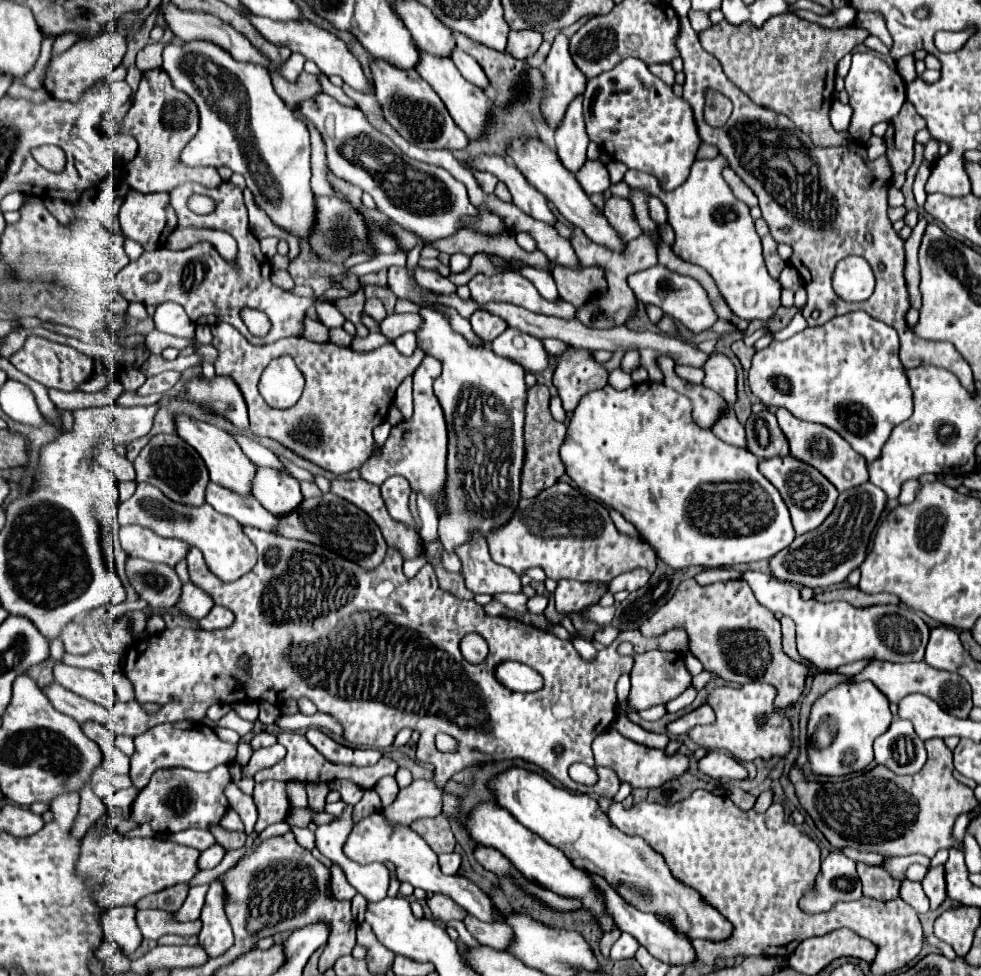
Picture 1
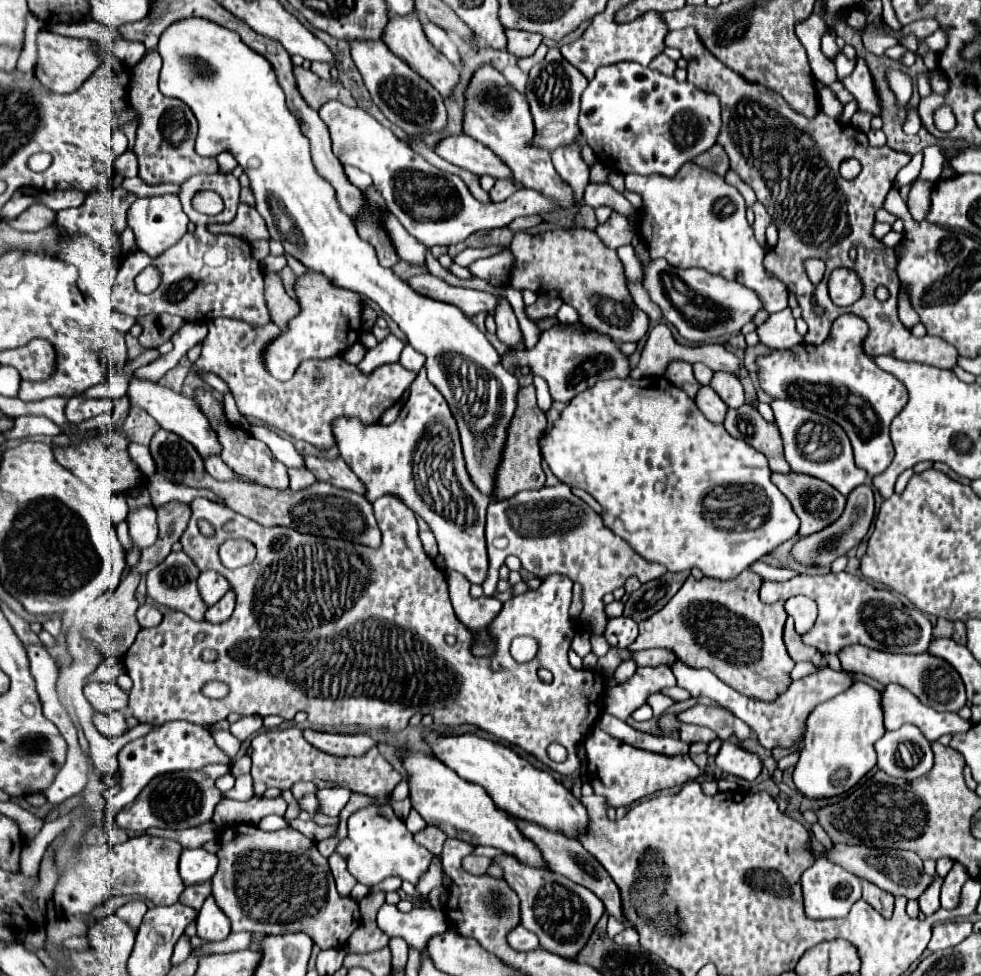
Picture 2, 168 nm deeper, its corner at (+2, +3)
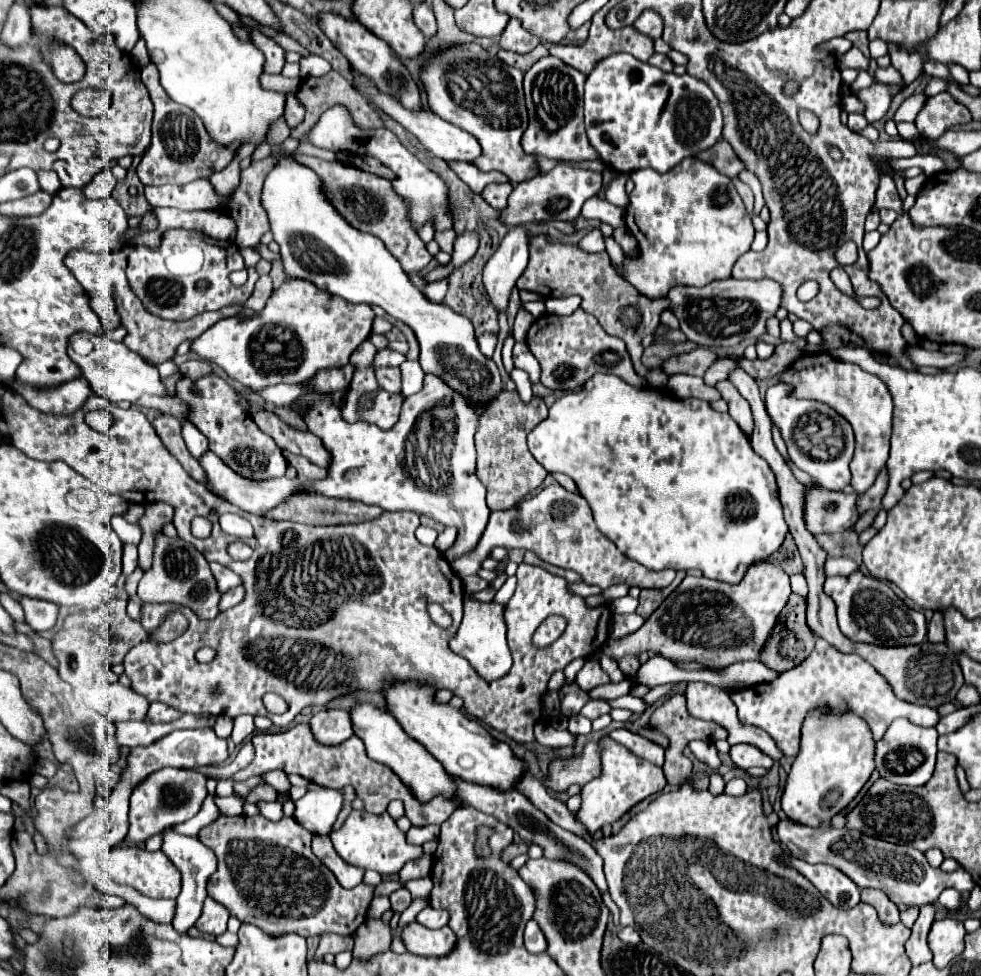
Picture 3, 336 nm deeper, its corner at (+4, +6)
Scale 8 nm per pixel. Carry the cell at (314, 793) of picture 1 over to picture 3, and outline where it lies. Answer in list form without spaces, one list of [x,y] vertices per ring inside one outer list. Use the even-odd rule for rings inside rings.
[[[272,770],[270,774],[264,774],[264,776],[260,776],[264,782],[268,782],[270,786],[274,786],[278,792],[282,792],[282,790],[290,790],[290,782],[288,782],[288,778],[286,778],[286,774],[284,772],[278,772],[278,770]]]

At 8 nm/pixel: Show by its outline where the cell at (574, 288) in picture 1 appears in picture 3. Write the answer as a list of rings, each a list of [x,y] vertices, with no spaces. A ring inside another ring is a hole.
[[[518,310],[518,316],[514,320],[514,328],[512,328],[512,334],[514,334],[514,340],[524,340],[526,338],[526,332],[530,328],[530,324],[534,322],[532,314],[526,312],[526,310]]]

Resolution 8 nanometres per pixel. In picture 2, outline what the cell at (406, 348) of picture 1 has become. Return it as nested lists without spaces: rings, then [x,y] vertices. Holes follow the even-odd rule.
[[[406,345],[406,347],[402,349],[402,355],[400,355],[400,363],[402,363],[406,369],[412,369],[412,371],[416,371],[416,373],[422,369],[424,359],[426,359],[426,357],[422,357],[422,353],[414,351],[410,345]]]

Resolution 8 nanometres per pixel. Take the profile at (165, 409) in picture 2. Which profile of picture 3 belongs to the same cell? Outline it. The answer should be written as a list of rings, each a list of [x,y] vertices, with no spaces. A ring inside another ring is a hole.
[[[76,332],[68,338],[68,356],[80,368],[82,376],[88,380],[92,392],[108,398],[112,404],[126,400],[136,406],[156,408],[158,412],[174,414],[178,420],[186,418],[188,406],[176,396],[166,394],[164,384],[158,378],[156,366],[150,366],[148,362],[144,362],[136,352],[128,350],[122,342],[114,342],[108,336]]]

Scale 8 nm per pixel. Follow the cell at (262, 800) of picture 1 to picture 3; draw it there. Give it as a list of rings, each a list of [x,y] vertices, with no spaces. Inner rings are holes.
[[[258,784],[250,794],[248,794],[248,802],[258,802],[258,800],[266,800],[266,802],[274,802],[278,798],[278,792],[270,786],[270,784]]]

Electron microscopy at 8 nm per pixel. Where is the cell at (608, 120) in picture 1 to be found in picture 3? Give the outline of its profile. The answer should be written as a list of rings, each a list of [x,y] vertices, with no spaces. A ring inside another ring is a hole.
[[[610,54],[594,66],[584,86],[584,118],[590,144],[598,150],[602,162],[620,174],[630,174],[640,168],[668,172],[684,158],[708,150],[722,136],[718,98],[702,80],[690,74],[678,76],[674,72],[662,72],[660,68],[632,58],[632,54]]]

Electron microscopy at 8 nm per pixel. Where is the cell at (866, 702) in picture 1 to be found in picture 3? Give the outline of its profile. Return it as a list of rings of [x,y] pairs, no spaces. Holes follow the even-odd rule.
[[[812,710],[812,714],[806,716],[804,728],[802,728],[800,754],[796,756],[792,770],[786,778],[786,786],[782,792],[782,810],[794,822],[806,824],[810,828],[820,828],[820,826],[830,828],[830,820],[836,814],[840,814],[856,798],[862,786],[870,780],[872,772],[874,772],[874,740],[866,722],[852,712],[836,718],[824,710]]]

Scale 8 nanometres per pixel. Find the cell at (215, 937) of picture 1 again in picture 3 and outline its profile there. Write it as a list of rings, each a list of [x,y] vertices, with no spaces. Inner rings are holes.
[[[206,898],[204,902],[204,910],[202,910],[202,916],[198,918],[196,922],[196,928],[200,932],[206,932],[206,934],[214,934],[214,936],[220,936],[226,932],[226,922],[228,922],[230,914],[224,906],[220,906],[216,900],[212,898]]]

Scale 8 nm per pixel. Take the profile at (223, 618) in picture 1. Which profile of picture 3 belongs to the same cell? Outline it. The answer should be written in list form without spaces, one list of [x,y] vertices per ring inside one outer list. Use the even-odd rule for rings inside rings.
[[[238,586],[238,588],[232,588],[228,592],[222,594],[222,600],[220,600],[220,610],[228,610],[232,606],[236,606],[240,600],[244,600],[244,586]]]

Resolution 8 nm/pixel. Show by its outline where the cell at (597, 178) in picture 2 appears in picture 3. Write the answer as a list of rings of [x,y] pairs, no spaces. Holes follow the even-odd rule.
[[[618,174],[618,176],[610,182],[610,186],[608,186],[608,190],[606,190],[606,200],[608,200],[610,204],[620,206],[620,208],[626,208],[626,206],[628,206],[628,194],[626,194],[626,190],[624,190],[626,180],[628,180],[628,176]]]

